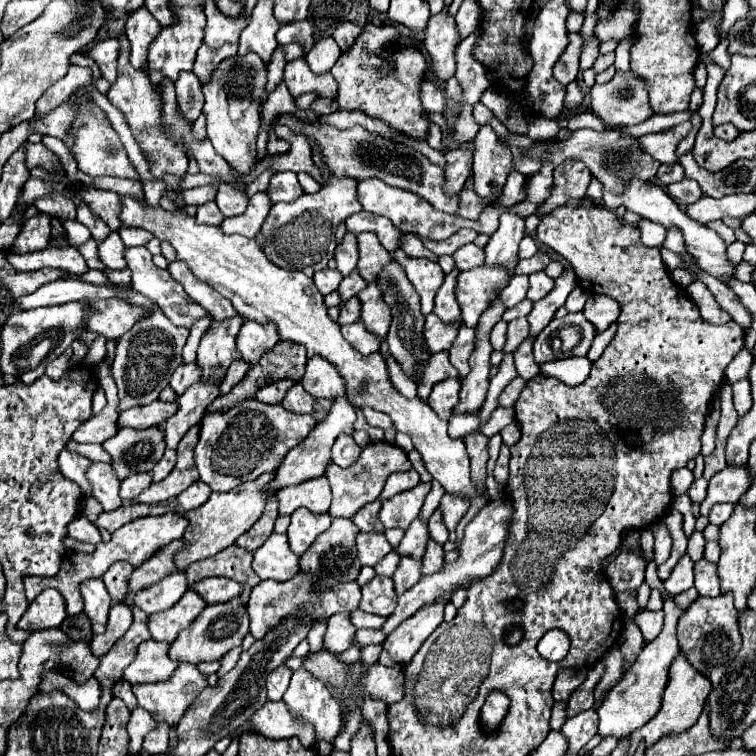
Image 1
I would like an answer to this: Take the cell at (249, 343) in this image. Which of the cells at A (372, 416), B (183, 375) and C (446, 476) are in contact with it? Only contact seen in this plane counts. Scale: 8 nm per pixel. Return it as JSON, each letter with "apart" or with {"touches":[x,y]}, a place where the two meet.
{"A":"apart","B":"apart","C":{"touches":[265,322]}}

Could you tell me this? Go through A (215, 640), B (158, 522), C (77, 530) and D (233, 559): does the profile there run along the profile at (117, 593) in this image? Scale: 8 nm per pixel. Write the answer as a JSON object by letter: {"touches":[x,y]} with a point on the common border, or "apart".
{"A":"apart","B":{"touches":[115,562]},"C":"apart","D":"apart"}

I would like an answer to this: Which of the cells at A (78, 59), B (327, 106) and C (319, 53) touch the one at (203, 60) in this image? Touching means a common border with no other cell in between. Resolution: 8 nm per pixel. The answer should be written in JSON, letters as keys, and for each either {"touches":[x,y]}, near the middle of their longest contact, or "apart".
{"A":"apart","B":"apart","C":"apart"}

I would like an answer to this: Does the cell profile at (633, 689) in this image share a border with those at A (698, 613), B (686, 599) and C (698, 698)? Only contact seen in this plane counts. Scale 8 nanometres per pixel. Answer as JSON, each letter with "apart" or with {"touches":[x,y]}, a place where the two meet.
{"A":{"touches":[676,631]},"B":{"touches":[677,604]},"C":{"touches":[661,698]}}

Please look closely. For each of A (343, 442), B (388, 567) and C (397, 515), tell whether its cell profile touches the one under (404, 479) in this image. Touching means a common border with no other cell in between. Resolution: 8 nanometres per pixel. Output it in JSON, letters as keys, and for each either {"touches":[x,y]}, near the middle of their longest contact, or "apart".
{"A":"apart","B":"apart","C":{"touches":[400,491]}}

